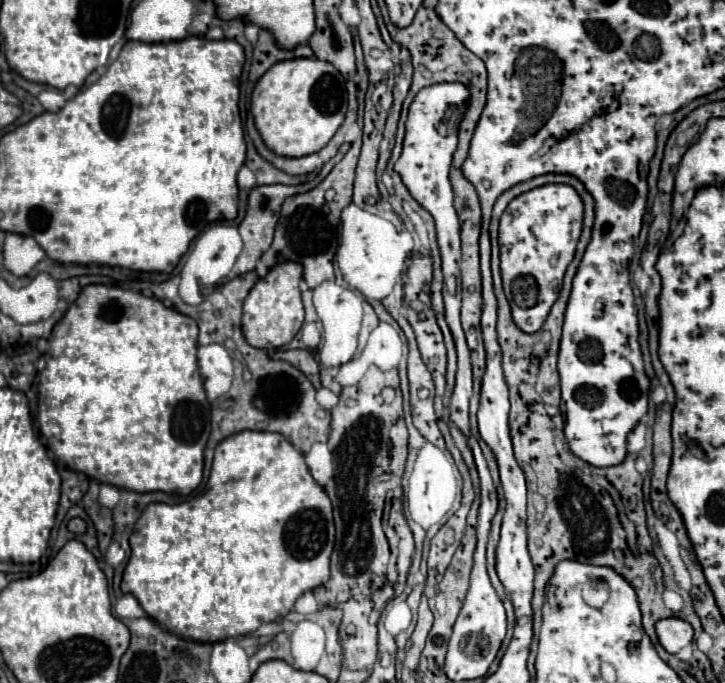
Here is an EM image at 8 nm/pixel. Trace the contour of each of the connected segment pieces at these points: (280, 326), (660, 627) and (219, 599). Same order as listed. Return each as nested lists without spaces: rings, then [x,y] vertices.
[[[283,262],[273,266],[269,274],[253,286],[249,296],[245,298],[243,322],[241,322],[247,344],[251,344],[253,348],[279,348],[295,338],[305,318],[301,290],[299,290],[301,272],[303,272],[301,264]]]
[[[675,616],[657,620],[655,622],[655,632],[657,632],[657,638],[659,638],[661,646],[671,654],[677,654],[683,646],[691,644],[691,640],[693,640],[691,624],[687,624],[681,618],[675,618]]]
[[[243,430],[239,434],[225,438],[215,448],[213,468],[211,468],[211,474],[209,474],[203,494],[195,496],[193,500],[173,504],[173,506],[171,504],[149,504],[143,510],[143,514],[135,522],[133,534],[129,538],[131,558],[129,558],[125,572],[123,572],[121,590],[125,594],[133,594],[149,618],[153,618],[159,626],[171,630],[177,636],[185,636],[185,638],[189,636],[191,640],[205,642],[205,644],[213,644],[213,642],[237,638],[237,636],[247,636],[247,634],[255,632],[261,624],[267,624],[267,622],[273,622],[281,616],[287,616],[287,612],[293,608],[295,600],[303,592],[315,590],[317,586],[323,586],[329,580],[329,556],[333,552],[333,540],[335,540],[335,526],[333,526],[331,500],[325,494],[325,490],[311,478],[303,454],[299,450],[295,450],[293,444],[281,434]]]

